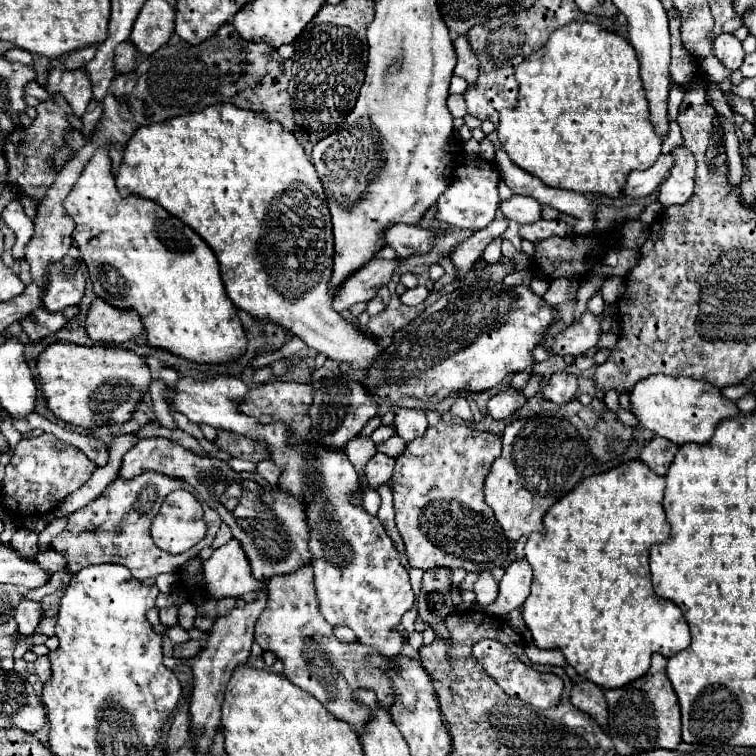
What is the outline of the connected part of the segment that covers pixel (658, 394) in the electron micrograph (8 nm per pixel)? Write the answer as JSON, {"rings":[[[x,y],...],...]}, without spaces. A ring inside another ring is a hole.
{"rings":[[[647,376],[633,386],[629,402],[631,402],[631,412],[635,414],[641,426],[651,430],[655,436],[667,438],[675,444],[709,442],[717,422],[739,414],[737,406],[731,400],[727,400],[719,392],[719,388],[715,388],[705,380],[693,380],[693,378]]]}

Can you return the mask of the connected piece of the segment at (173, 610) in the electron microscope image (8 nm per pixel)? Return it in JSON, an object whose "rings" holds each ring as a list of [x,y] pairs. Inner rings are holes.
{"rings":[[[171,607],[167,609],[161,609],[159,611],[160,622],[163,625],[173,626],[178,623],[178,609],[177,607]]]}

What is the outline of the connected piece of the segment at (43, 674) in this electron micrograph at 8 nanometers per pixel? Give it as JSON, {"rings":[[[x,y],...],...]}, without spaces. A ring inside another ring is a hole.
{"rings":[[[39,656],[33,664],[33,672],[39,676],[41,682],[47,682],[51,678],[51,666],[49,666],[49,658],[47,656]]]}

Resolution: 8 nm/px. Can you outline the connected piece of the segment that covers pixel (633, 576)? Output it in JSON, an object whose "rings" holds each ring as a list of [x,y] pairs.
{"rings":[[[629,460],[617,468],[611,468],[607,472],[597,472],[591,474],[587,478],[583,478],[583,482],[571,490],[567,496],[563,496],[559,502],[555,502],[551,506],[551,510],[547,510],[545,518],[543,518],[543,526],[545,533],[533,533],[528,537],[525,546],[525,560],[531,564],[533,568],[533,584],[531,584],[531,594],[523,604],[523,618],[525,624],[531,630],[533,642],[539,648],[561,648],[561,652],[565,654],[567,662],[587,680],[603,686],[603,688],[619,688],[629,684],[633,678],[641,678],[651,664],[651,654],[659,652],[665,658],[675,656],[677,652],[685,650],[691,644],[691,634],[689,634],[689,624],[681,612],[681,608],[661,596],[657,596],[653,592],[651,586],[651,574],[649,574],[649,548],[653,544],[661,544],[669,540],[669,524],[665,518],[665,510],[663,510],[663,490],[665,490],[665,478],[657,476],[649,466],[645,466],[641,460]]]}

